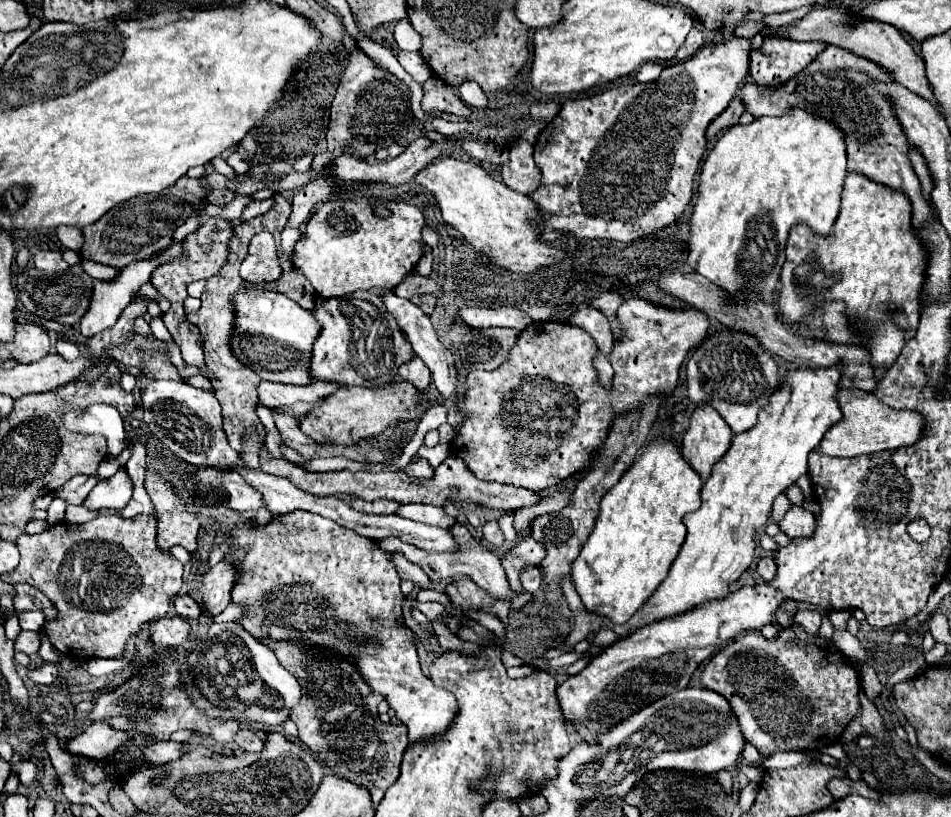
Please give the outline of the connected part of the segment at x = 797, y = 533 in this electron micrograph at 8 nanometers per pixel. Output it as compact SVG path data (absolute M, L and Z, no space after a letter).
M793 505L791 511L779 521L779 529L791 539L793 537L807 537L815 531L815 517L805 507Z

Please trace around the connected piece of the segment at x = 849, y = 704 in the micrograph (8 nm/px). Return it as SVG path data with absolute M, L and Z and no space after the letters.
M785 627L775 639L765 639L759 631L739 635L711 657L701 673L701 685L723 695L731 703L733 715L739 719L743 737L767 757L775 749L781 751L817 751L843 733L845 725L859 713L859 673L847 663L833 641L809 635L801 627Z

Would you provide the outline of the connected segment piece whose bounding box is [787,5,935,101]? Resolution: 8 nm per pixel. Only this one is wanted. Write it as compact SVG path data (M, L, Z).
M817 5L813 7L813 11L809 11L809 15L805 15L803 19L799 19L793 27L787 29L787 35L791 35L797 41L827 41L833 45L839 45L847 51L851 51L853 55L859 55L863 59L871 59L875 65L883 67L889 75L893 75L893 81L905 85L909 91L921 95L923 99L935 101L931 85L927 83L925 77L925 65L921 55L917 55L913 51L913 47L905 41L905 37L895 31L895 27L887 25L887 23L873 23L873 21L863 21L863 23L855 23L853 27L849 27L847 19L851 13L847 13L845 7L823 7Z

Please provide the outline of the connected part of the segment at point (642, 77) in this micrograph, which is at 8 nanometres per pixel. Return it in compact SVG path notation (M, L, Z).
M657 61L645 63L645 65L643 65L643 67L637 71L635 79L637 79L639 83L647 83L647 81L653 81L653 79L657 79L657 77L659 77L661 69L663 69L663 63L657 63Z

